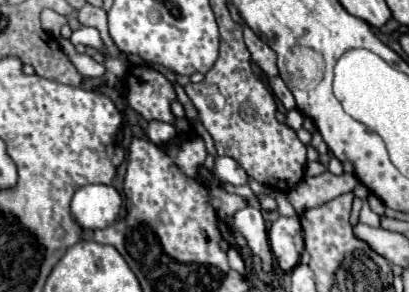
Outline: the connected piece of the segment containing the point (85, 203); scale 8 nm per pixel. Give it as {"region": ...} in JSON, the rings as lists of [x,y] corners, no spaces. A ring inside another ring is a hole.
{"region":[[[113,185],[79,187],[71,201],[71,211],[83,229],[105,229],[115,223],[123,205],[121,193]]]}

